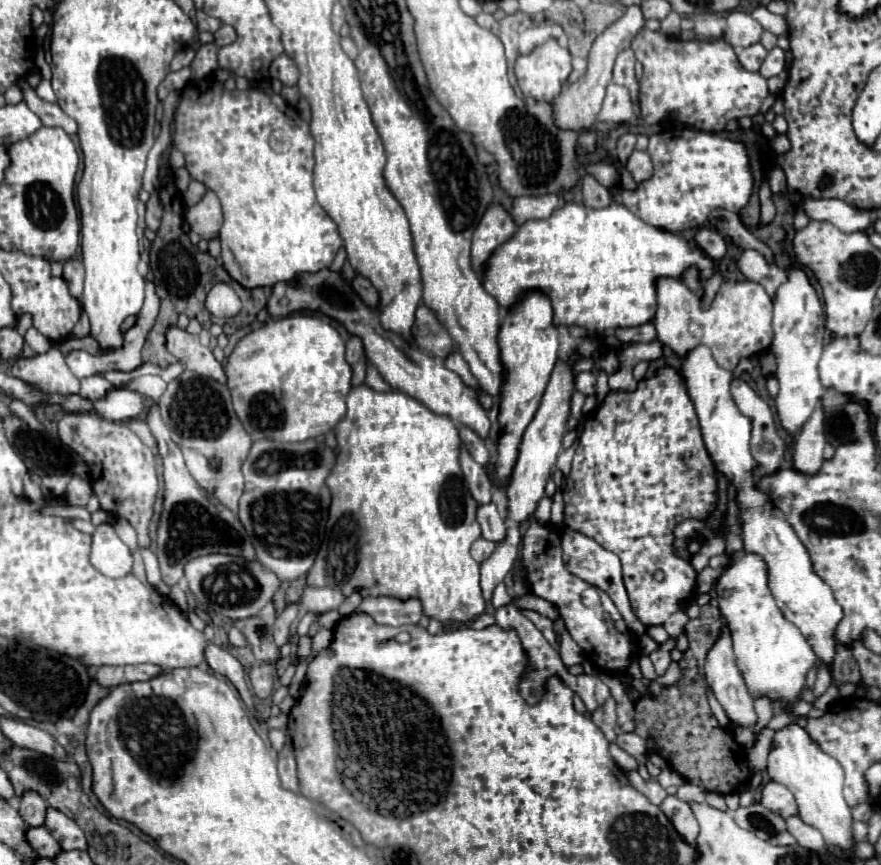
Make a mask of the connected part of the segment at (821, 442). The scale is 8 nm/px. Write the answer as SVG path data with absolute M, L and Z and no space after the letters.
M817 406L795 440L795 454L793 454L795 470L813 474L821 468L823 448L827 444L823 424L825 424L825 412L823 406Z

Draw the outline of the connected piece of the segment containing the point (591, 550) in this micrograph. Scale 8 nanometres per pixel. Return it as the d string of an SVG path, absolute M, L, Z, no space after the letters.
M565 528L561 532L561 546L563 546L563 562L567 566L567 570L575 576L579 576L581 580L605 590L611 600L615 602L619 614L623 616L627 628L635 634L635 636L641 636L645 634L645 626L637 620L637 616L633 614L631 606L629 606L629 598L627 598L627 590L623 586L623 576L621 576L621 562L619 562L619 556L613 554L613 552L607 552L603 546L599 546L595 540L591 540L589 536L583 536L581 532L575 532L571 528Z

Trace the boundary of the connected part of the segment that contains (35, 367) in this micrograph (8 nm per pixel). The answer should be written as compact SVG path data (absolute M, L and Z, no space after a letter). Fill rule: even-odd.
M57 348L33 358L15 360L11 374L39 386L45 392L77 392L77 378L65 366L65 360Z

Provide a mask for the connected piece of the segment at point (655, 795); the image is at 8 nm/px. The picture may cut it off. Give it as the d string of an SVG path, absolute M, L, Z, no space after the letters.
M631 770L631 772L627 772L627 776L629 776L629 782L633 784L633 788L637 788L641 794L645 794L653 804L661 804L663 802L663 798L667 796L667 792L661 788L661 784L659 782L653 782L653 780L643 780L641 776L639 776L639 772L637 770Z

